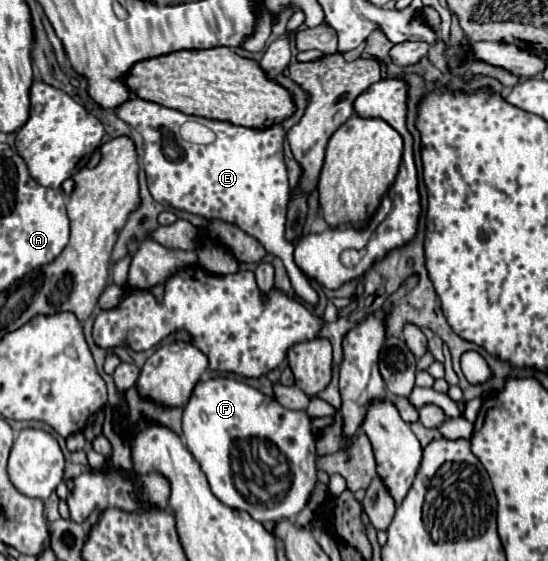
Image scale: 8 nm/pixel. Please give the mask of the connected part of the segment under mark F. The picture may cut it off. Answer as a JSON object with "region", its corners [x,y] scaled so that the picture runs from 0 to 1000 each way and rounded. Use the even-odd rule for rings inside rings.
{"region":[[[391,672],[376,679],[361,679],[350,693],[350,704],[336,725],[332,740],[332,768],[339,779],[339,793],[354,818],[365,825],[372,847],[380,850],[387,879],[412,897],[416,904],[453,911],[467,929],[507,929],[507,925],[536,925],[558,900],[562,882],[577,865],[577,790],[569,779],[569,747],[558,733],[529,733],[518,729],[500,708],[474,701],[471,693],[412,672]],[[445,779],[474,779],[500,790],[522,815],[529,829],[529,872],[507,889],[500,900],[485,904],[478,897],[453,897],[423,857],[420,815],[427,800],[427,783]]]}

